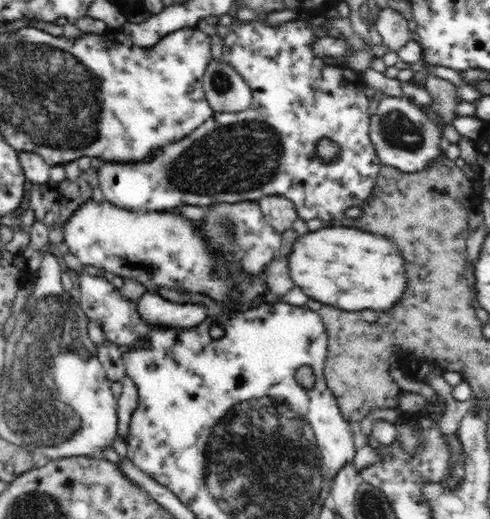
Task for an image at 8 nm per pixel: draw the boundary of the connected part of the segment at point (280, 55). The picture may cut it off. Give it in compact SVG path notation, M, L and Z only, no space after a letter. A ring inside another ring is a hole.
M304 17L302 19L286 21L277 26L270 26L265 21L256 20L244 22L236 18L232 20L228 28L228 34L223 39L222 59L228 62L246 80L248 86L252 88L253 98L250 107L236 113L215 112L212 117L209 117L202 125L194 129L190 135L186 135L184 139L176 141L176 143L170 142L157 149L157 152L150 158L150 161L142 161L142 163L104 163L100 167L98 174L99 188L104 194L104 199L106 202L112 203L121 209L134 210L134 212L147 212L154 210L166 211L184 205L212 207L214 203L236 203L236 201L257 202L256 199L260 200L260 197L264 197L264 195L282 196L292 201L300 218L307 221L312 218L321 218L326 226L339 226L340 221L345 217L344 211L346 209L360 207L370 197L382 166L369 136L369 119L371 117L369 114L369 105L372 98L366 96L366 92L364 92L366 85L362 79L361 72L351 69L348 66L326 65L322 60L322 56L316 56L312 52L312 43L315 41L315 36L310 30L310 23ZM322 138L328 138L334 142L338 142L338 146L340 146L340 153L333 160L334 163L324 163L315 155L315 145ZM226 167L228 167L228 183L216 183L216 181L222 179Z

